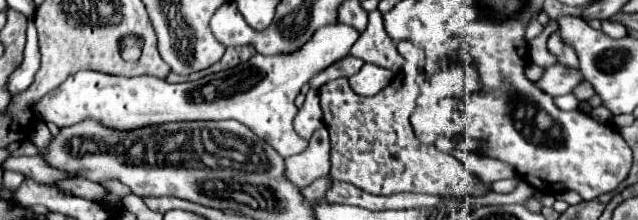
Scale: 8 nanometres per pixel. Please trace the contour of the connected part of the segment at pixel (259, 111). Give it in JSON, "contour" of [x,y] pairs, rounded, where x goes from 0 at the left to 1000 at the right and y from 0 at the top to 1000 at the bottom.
{"contour":[[[522,105],[509,114],[500,141],[491,150],[491,168],[472,214],[472,232],[459,241],[437,241],[437,250],[397,250],[387,286],[378,286],[365,314],[324,341],[318,359],[299,368],[299,377],[281,377],[268,386],[255,359],[246,350],[183,350],[183,341],[158,341],[152,323],[127,323],[111,341],[102,377],[96,377],[89,405],[74,423],[58,477],[55,477],[55,523],[71,550],[71,559],[86,559],[92,586],[108,577],[114,559],[124,559],[127,541],[146,532],[155,541],[158,559],[171,577],[190,577],[190,586],[208,586],[208,577],[227,577],[227,568],[246,568],[246,559],[262,559],[262,550],[350,550],[350,541],[368,541],[387,586],[393,586],[406,632],[418,641],[444,723],[453,705],[475,695],[481,677],[481,641],[472,632],[459,595],[459,541],[469,495],[464,486],[462,441],[469,432],[472,395],[484,368],[484,350],[497,341],[497,323],[506,323],[509,305],[522,295],[528,268],[538,268],[547,250],[547,214],[560,186],[563,141],[538,114],[538,105]]]}

